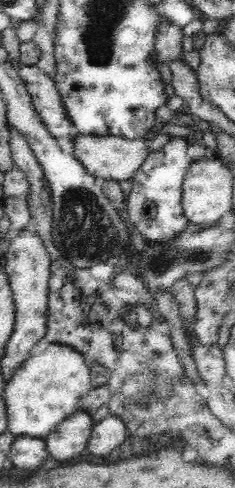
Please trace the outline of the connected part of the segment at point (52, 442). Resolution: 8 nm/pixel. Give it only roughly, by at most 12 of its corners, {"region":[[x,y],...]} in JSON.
{"region":[[82,411],[44,439],[56,461],[86,449],[95,422]]}

